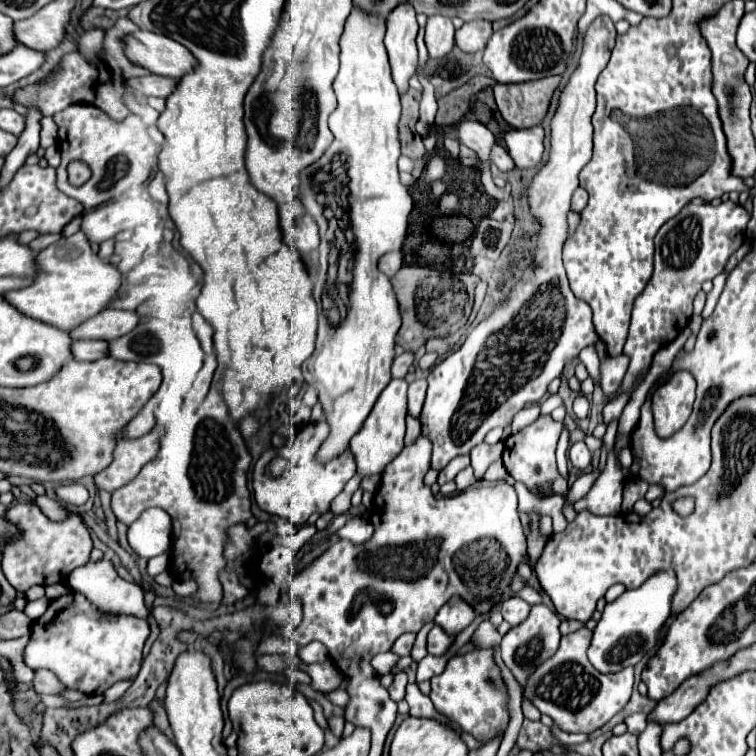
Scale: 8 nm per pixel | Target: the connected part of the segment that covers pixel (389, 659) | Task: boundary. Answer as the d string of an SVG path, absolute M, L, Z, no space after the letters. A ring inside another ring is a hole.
M381 652L373 658L371 664L379 674L389 674L397 662L399 662L399 656L395 652Z

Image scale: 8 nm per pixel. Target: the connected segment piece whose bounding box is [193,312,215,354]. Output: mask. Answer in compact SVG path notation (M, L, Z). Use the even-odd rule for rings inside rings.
M197 312L193 314L193 328L195 328L195 334L201 342L201 348L205 354L213 354L213 328L205 322L203 316L199 316Z

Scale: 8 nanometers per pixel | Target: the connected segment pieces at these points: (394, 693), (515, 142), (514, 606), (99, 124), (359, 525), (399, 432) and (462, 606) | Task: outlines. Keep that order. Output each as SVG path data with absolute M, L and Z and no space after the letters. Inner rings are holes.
M397 672L395 674L395 680L389 688L389 696L393 702L401 702L403 696L405 696L405 686L407 686L407 674L405 672Z
M541 126L509 130L503 136L507 152L513 158L517 168L531 168L541 162L543 138L545 138L545 132Z
M511 598L511 600L503 602L501 614L503 614L503 620L507 620L511 626L517 626L517 624L521 624L521 622L527 618L529 608L531 608L531 606L529 606L525 600L521 600L521 598Z
M71 104L63 112L53 116L59 126L59 152L61 164L57 168L57 188L91 210L111 198L121 196L133 184L143 184L151 176L153 162L157 160L159 146L149 140L147 126L137 116L127 116L123 122L111 122L103 110L89 104ZM71 160L83 160L91 168L93 176L83 186L75 188L67 182L67 164Z
M351 518L343 528L335 532L339 538L351 540L353 544L363 544L373 536L373 526L365 518Z
M391 380L387 388L381 392L379 400L375 402L359 436L351 438L351 454L355 458L357 474L361 478L381 474L383 468L393 458L399 456L399 452L403 450L403 438L405 438L405 416L407 416L407 382Z
M453 596L435 616L435 624L439 624L447 634L459 634L467 628L475 618L475 610L463 600Z

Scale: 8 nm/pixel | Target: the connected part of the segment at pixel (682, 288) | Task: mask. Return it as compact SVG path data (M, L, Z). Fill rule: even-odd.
M725 200L719 206L687 204L675 218L661 226L655 236L655 272L645 290L635 298L629 336L623 348L625 356L629 356L629 368L621 388L615 394L609 394L607 402L623 392L633 394L655 352L681 334L691 318L695 294L705 280L713 280L723 272L729 256L743 244L749 218L751 216L741 204Z

